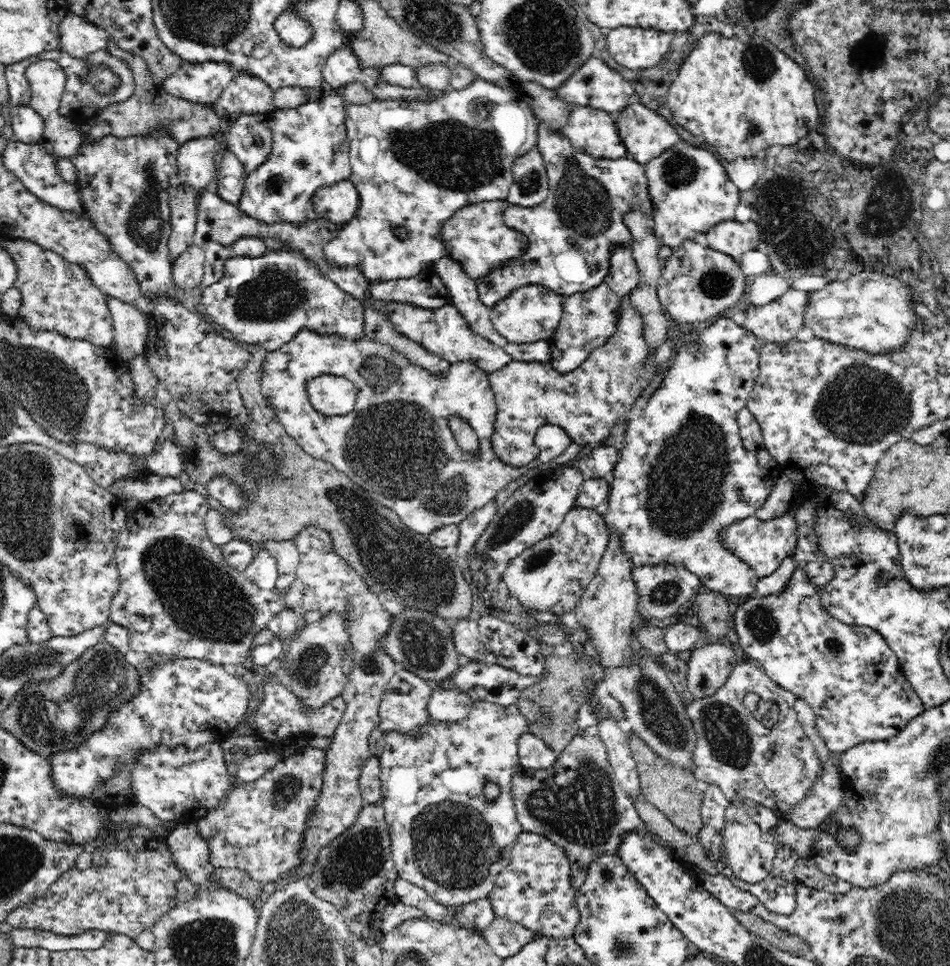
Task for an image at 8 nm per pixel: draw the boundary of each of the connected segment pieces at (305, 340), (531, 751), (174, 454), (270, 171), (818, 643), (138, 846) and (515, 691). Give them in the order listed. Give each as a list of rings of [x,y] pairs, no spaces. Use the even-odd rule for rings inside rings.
[[[303,331],[296,335],[294,340],[284,344],[279,350],[269,352],[266,356],[265,363],[263,364],[264,377],[262,378],[262,394],[267,398],[267,402],[271,404],[275,410],[280,422],[286,429],[288,436],[292,437],[297,444],[313,458],[326,461],[334,465],[340,472],[347,474],[358,486],[366,489],[366,492],[370,496],[379,502],[382,506],[394,511],[402,524],[405,524],[412,531],[416,531],[418,534],[429,535],[431,532],[437,530],[437,528],[445,527],[450,524],[459,524],[462,520],[472,515],[478,508],[482,508],[490,500],[494,499],[499,490],[506,488],[510,482],[516,480],[522,474],[526,474],[530,469],[541,464],[546,464],[560,458],[566,450],[571,446],[572,439],[568,436],[566,431],[556,425],[544,425],[541,426],[535,434],[535,444],[539,449],[539,456],[532,464],[528,464],[525,467],[514,468],[513,465],[507,465],[501,461],[501,458],[497,457],[497,454],[493,452],[493,445],[490,444],[490,440],[494,434],[494,422],[497,412],[497,404],[495,403],[495,395],[493,394],[490,382],[489,374],[484,372],[481,368],[476,367],[473,363],[463,362],[455,365],[450,365],[444,370],[444,376],[432,375],[428,370],[421,366],[411,364],[410,359],[404,357],[402,353],[398,353],[385,343],[378,343],[370,341],[368,336],[363,336],[362,339],[343,339],[339,335],[318,335],[311,331]],[[326,374],[335,375],[338,377],[346,378],[353,383],[353,386],[357,389],[357,401],[355,402],[355,409],[352,412],[346,413],[344,416],[326,416],[325,413],[321,413],[314,409],[313,404],[310,403],[309,395],[306,393],[308,383],[318,376]],[[452,417],[460,417],[464,419],[476,435],[478,435],[479,442],[479,454],[470,455],[470,453],[464,453],[460,445],[457,443],[454,433],[451,431],[449,420]]]
[[[524,733],[517,742],[519,766],[524,769],[544,769],[552,766],[556,756],[550,746],[534,736],[534,733]]]
[[[169,436],[162,442],[164,443],[162,447],[146,459],[145,466],[151,474],[178,478],[184,472],[184,464],[180,458],[180,445],[175,438],[169,439]]]
[[[327,95],[318,102],[305,102],[298,108],[271,112],[272,150],[265,163],[247,172],[242,196],[236,204],[246,216],[254,217],[257,221],[265,221],[266,224],[296,222],[298,225],[321,218],[315,211],[311,199],[314,193],[323,186],[348,180],[351,175],[345,106],[343,95]]]
[[[801,566],[794,568],[793,576],[781,595],[750,596],[737,606],[731,617],[741,656],[756,660],[778,686],[805,700],[814,709],[815,726],[833,754],[840,755],[866,740],[882,741],[898,736],[906,724],[925,711],[923,702],[903,675],[898,657],[886,639],[873,628],[836,620],[822,606],[819,587],[809,581]]]
[[[156,837],[149,841],[133,839],[130,842],[104,845],[92,852],[92,859],[90,868],[72,868],[64,872],[41,897],[35,897],[28,904],[10,911],[4,919],[5,922],[11,924],[14,930],[46,930],[61,936],[81,936],[88,930],[102,930],[108,934],[120,934],[135,940],[144,930],[152,930],[157,920],[180,904],[175,898],[176,885],[186,876],[175,867],[170,849],[163,838]]]
[[[471,661],[453,675],[456,688],[469,693],[475,701],[493,701],[506,706],[515,704],[523,690],[540,680],[540,675],[525,675],[497,664]]]

